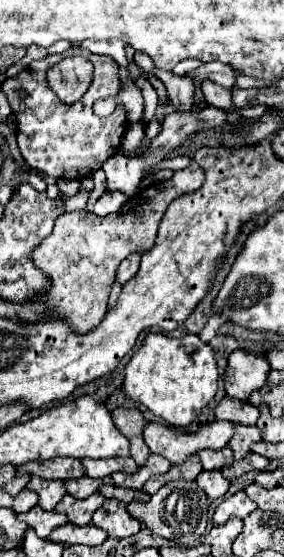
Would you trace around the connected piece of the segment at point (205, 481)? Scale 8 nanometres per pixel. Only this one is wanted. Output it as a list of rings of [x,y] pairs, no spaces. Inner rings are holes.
[[[213,469],[213,471],[201,471],[201,475],[197,477],[197,485],[207,493],[207,497],[211,501],[223,497],[227,493],[227,489],[229,489],[229,481],[217,469]]]

